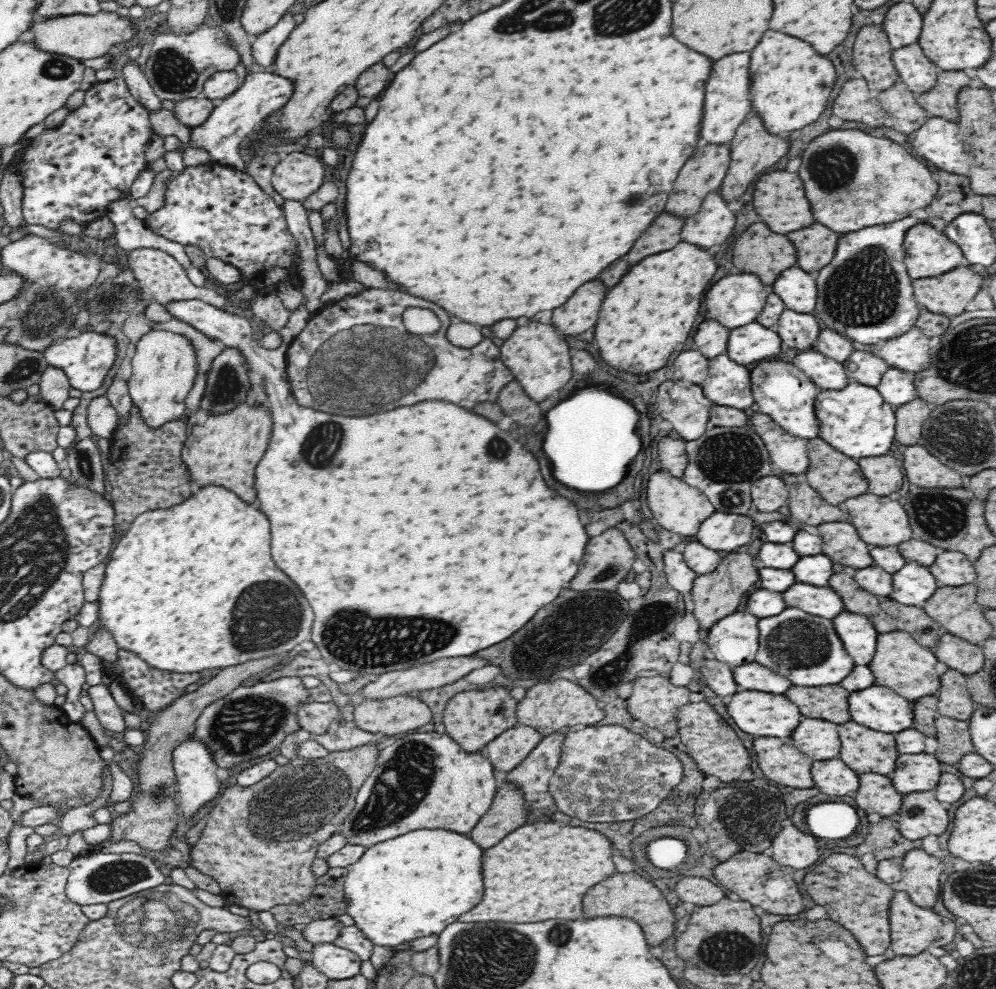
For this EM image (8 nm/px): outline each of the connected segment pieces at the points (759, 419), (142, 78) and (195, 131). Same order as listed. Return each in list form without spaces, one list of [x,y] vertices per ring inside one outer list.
[[[762,412],[750,416],[750,427],[761,436],[773,467],[786,474],[802,474],[808,471],[808,439],[800,438],[781,429],[772,418]]]
[[[128,60],[122,68],[124,82],[130,91],[130,94],[138,101],[146,110],[158,110],[162,108],[161,99],[157,97],[150,81],[145,75],[144,69],[138,65],[137,60]]]
[[[268,72],[247,73],[236,92],[217,101],[214,110],[203,123],[190,127],[190,137],[184,148],[204,149],[215,163],[233,167],[251,177],[247,172],[243,143],[258,130],[268,114],[286,104],[290,94],[292,81],[284,77]]]

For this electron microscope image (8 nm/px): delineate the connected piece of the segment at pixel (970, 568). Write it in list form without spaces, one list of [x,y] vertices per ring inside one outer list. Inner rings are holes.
[[[943,549],[930,566],[938,586],[960,586],[976,580],[973,562],[964,553]]]

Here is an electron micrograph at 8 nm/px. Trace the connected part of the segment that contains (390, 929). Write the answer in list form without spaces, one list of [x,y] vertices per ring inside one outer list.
[[[415,830],[402,836],[391,838],[390,840],[379,842],[374,846],[368,847],[364,854],[348,867],[348,873],[345,876],[344,893],[347,899],[347,912],[354,919],[354,926],[360,929],[360,933],[374,946],[386,946],[395,948],[398,945],[410,943],[419,938],[430,935],[439,935],[448,925],[458,921],[458,918],[470,912],[474,906],[478,906],[482,900],[484,886],[482,884],[482,850],[476,846],[468,835],[450,832],[448,830]]]

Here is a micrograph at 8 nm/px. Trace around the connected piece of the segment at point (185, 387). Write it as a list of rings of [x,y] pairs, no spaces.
[[[152,327],[135,344],[131,359],[131,375],[127,380],[130,397],[140,409],[146,425],[159,428],[165,423],[178,421],[185,412],[184,399],[194,386],[197,375],[197,352],[191,340],[180,333]]]

